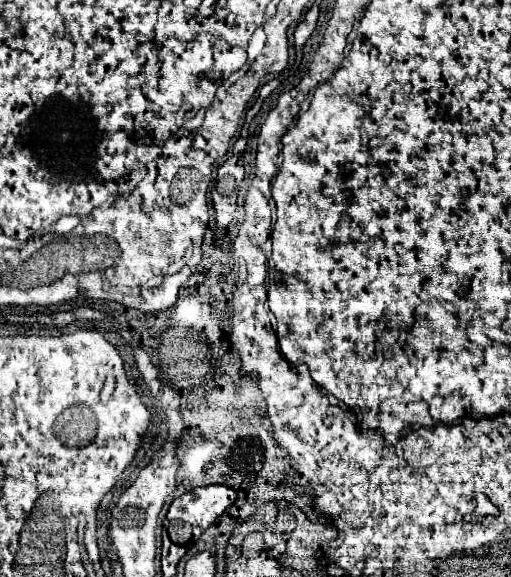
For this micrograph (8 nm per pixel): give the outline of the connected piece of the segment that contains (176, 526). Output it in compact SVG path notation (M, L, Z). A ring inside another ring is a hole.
M180 519L170 522L167 532L173 543L186 546L192 541L192 527Z

